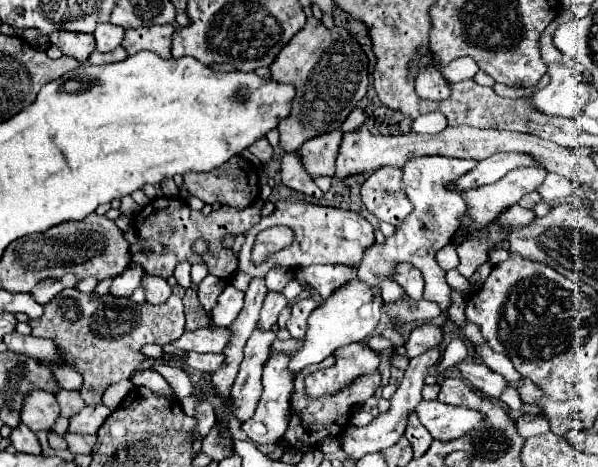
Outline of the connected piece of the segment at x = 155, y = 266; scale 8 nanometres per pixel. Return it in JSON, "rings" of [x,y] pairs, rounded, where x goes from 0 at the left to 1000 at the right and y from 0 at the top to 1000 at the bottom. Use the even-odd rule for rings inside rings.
{"rings":[[[263,422],[263,426],[249,430],[226,465],[229,520],[219,525],[222,559],[229,567],[236,567],[246,585],[269,589],[276,597],[283,597],[289,589],[289,576],[299,559],[316,559],[316,563],[339,559],[353,589],[386,593],[393,585],[393,546],[386,533],[376,533],[370,525],[370,516],[380,499],[400,503],[400,499],[410,499],[413,490],[420,490],[426,478],[433,478],[433,469],[436,469],[433,448],[436,448],[436,430],[416,439],[413,448],[393,448],[393,443],[373,439],[366,452],[353,452],[349,460],[339,460],[336,452],[323,452],[306,426]],[[333,507],[349,516],[349,537],[336,550],[319,537],[323,516]]]}

